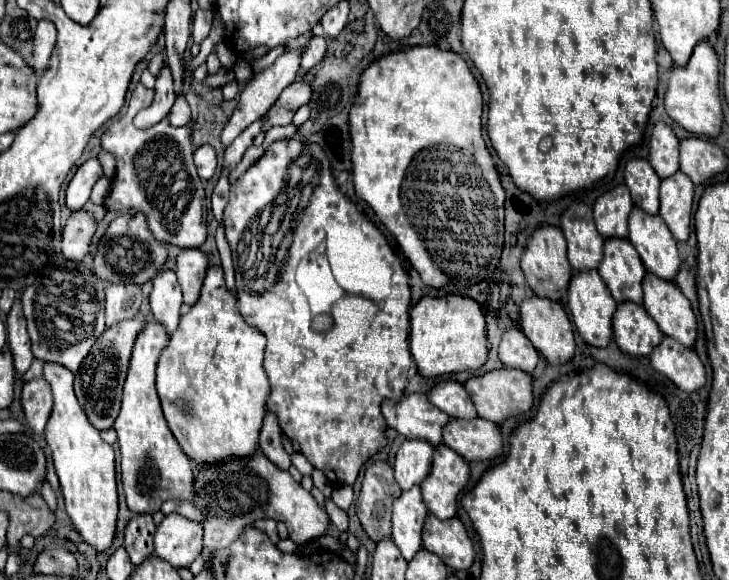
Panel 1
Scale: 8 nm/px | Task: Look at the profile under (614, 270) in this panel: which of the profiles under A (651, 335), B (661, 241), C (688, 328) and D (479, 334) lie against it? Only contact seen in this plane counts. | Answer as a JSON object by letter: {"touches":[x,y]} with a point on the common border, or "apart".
{"A":{"touches":[630,300]},"B":{"touches":[637,254]},"C":{"touches":[642,288]},"D":"apart"}

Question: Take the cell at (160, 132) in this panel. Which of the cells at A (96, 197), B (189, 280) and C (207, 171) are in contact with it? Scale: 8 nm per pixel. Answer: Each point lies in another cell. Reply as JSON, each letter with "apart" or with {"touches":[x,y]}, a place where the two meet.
{"A":{"touches":[107,192]},"B":{"touches":[189,247]},"C":{"touches":[195,166]}}

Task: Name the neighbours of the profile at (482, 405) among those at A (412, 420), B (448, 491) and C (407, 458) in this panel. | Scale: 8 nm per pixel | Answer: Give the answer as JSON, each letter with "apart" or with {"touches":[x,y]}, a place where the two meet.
{"A":"apart","B":"apart","C":"apart"}

